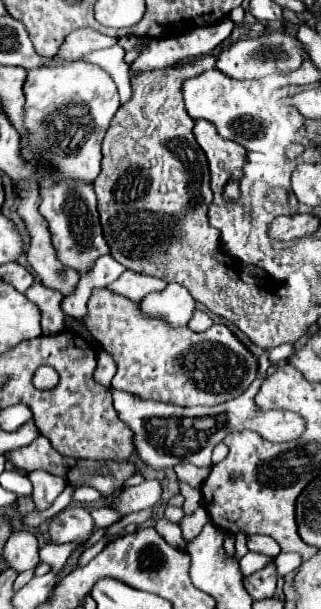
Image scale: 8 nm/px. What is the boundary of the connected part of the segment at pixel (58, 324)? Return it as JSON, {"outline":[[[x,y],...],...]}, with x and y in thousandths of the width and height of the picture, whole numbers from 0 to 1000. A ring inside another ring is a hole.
{"outline":[[[121,460],[78,479],[78,486],[109,496],[128,506],[128,535],[134,535],[134,548],[178,548],[190,542],[202,542],[202,512],[190,506],[196,496],[196,483],[178,476],[159,476],[146,470],[134,470]]]}

